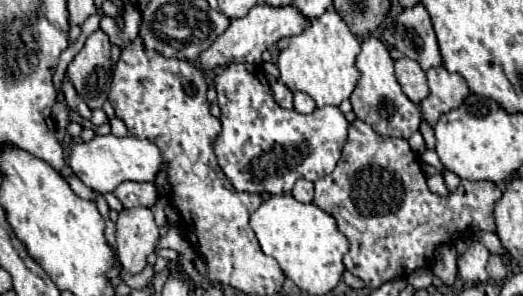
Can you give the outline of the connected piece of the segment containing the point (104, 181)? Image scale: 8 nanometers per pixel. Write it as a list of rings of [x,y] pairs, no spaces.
[[[96,135],[92,141],[74,143],[68,153],[68,165],[74,175],[98,193],[110,193],[124,181],[154,181],[160,165],[162,155],[158,147],[148,139],[136,137],[116,137],[116,135]]]

